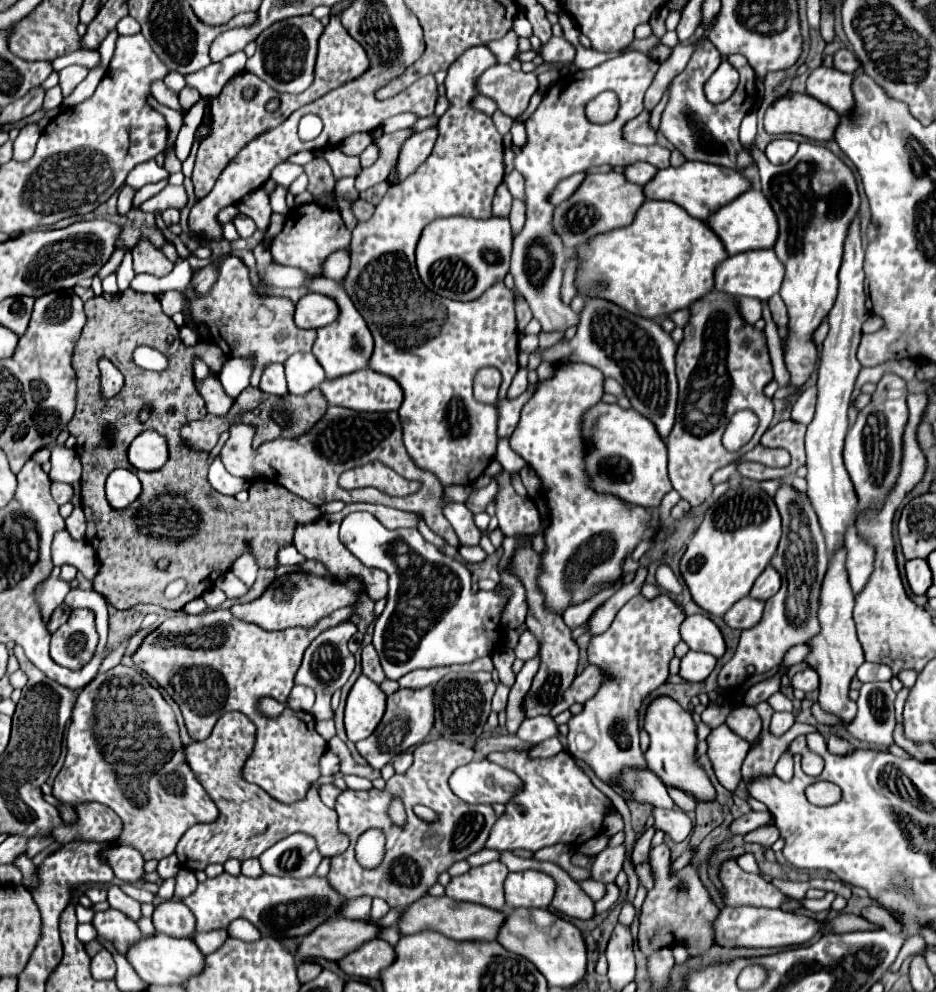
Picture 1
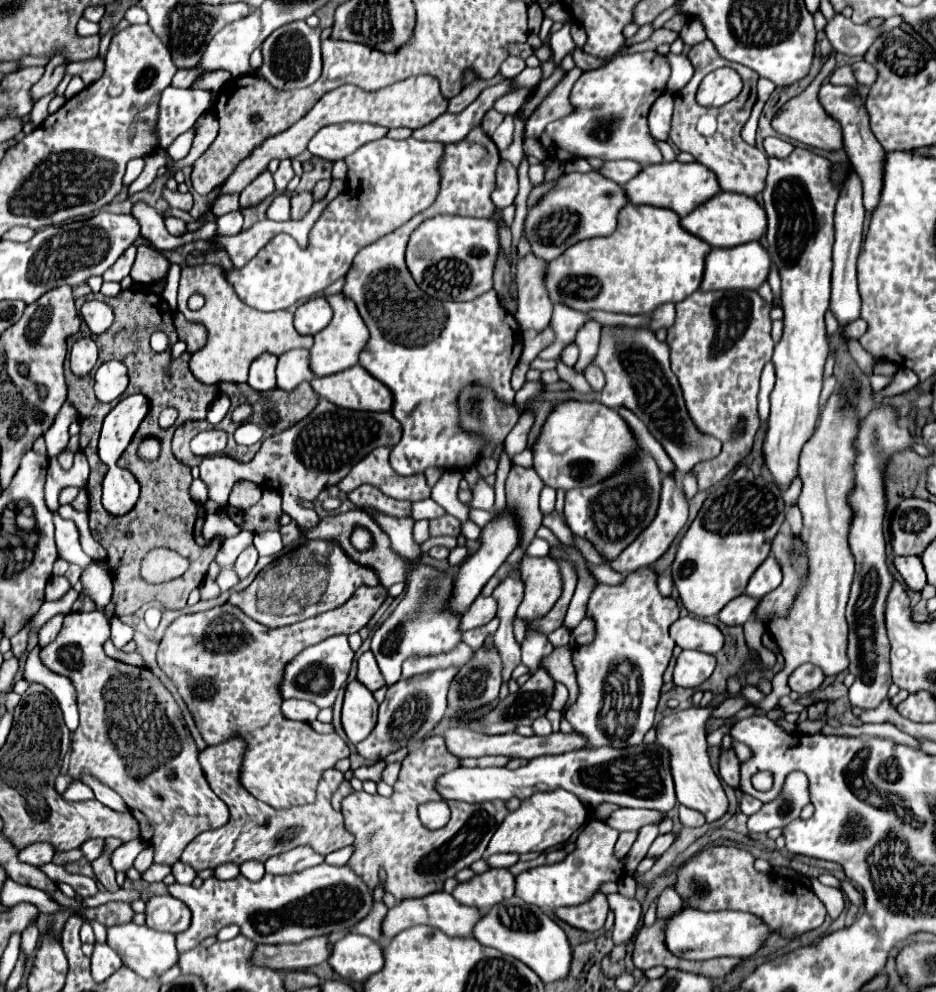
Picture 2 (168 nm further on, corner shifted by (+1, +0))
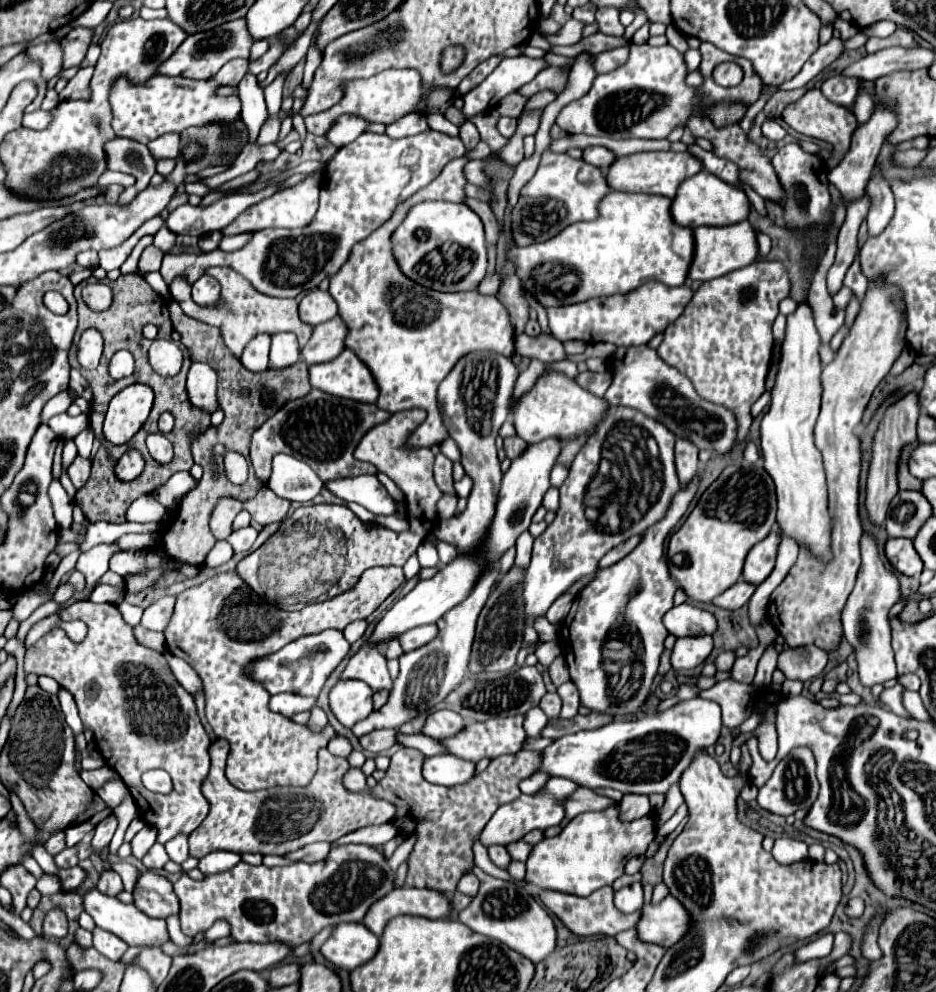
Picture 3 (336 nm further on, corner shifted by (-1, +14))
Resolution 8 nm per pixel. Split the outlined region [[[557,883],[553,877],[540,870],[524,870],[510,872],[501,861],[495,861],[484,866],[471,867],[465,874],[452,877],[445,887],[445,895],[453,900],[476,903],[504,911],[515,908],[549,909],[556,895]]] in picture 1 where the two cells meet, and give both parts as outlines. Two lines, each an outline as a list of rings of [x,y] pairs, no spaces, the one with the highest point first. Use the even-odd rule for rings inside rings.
[[[501,861],[471,867],[465,874],[452,877],[445,887],[445,895],[453,900],[507,912],[504,883],[509,873],[510,870]]]
[[[540,870],[510,872],[504,883],[506,909],[549,909],[556,895],[557,883]]]

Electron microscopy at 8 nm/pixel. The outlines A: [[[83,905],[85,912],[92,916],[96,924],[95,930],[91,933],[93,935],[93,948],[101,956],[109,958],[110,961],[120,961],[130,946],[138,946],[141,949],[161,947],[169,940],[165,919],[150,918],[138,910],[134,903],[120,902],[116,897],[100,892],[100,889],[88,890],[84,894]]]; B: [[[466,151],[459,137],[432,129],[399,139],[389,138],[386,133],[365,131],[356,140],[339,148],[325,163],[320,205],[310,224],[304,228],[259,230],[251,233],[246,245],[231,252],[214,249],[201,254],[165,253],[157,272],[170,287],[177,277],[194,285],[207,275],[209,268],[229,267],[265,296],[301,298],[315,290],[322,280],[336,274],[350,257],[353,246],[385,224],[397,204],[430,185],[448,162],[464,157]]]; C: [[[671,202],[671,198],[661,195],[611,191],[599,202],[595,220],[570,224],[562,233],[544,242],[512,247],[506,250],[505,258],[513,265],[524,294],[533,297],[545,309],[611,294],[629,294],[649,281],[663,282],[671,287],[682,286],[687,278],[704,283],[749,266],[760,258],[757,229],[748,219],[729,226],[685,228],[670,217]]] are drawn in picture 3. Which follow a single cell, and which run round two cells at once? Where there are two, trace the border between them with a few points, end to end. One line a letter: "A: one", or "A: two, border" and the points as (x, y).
A: two, border (96, 927), (111, 931), (129, 946)
B: one
C: two, border (692, 229), (693, 251), (692, 260), (687, 270), (687, 277)

